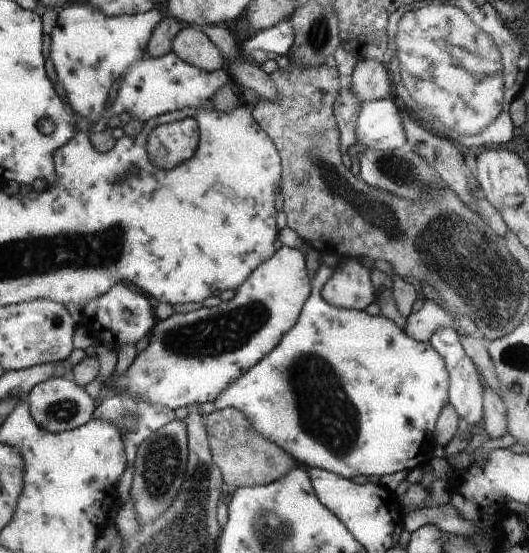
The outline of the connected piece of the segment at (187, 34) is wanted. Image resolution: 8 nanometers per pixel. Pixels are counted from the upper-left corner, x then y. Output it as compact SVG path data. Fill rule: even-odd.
M184 26L172 40L172 52L182 61L212 72L221 70L224 57L210 38L197 27Z

